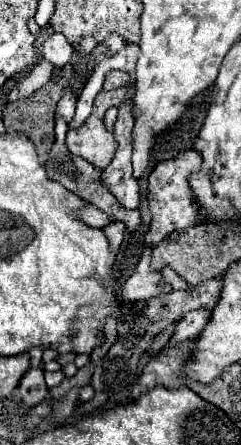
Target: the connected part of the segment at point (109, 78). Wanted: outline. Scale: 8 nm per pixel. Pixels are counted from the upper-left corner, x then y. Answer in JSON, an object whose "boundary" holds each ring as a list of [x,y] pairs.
{"boundary":[[[111,70],[105,74],[105,82],[103,82],[103,90],[111,90],[111,88],[121,88],[127,86],[127,74],[121,70]]]}

